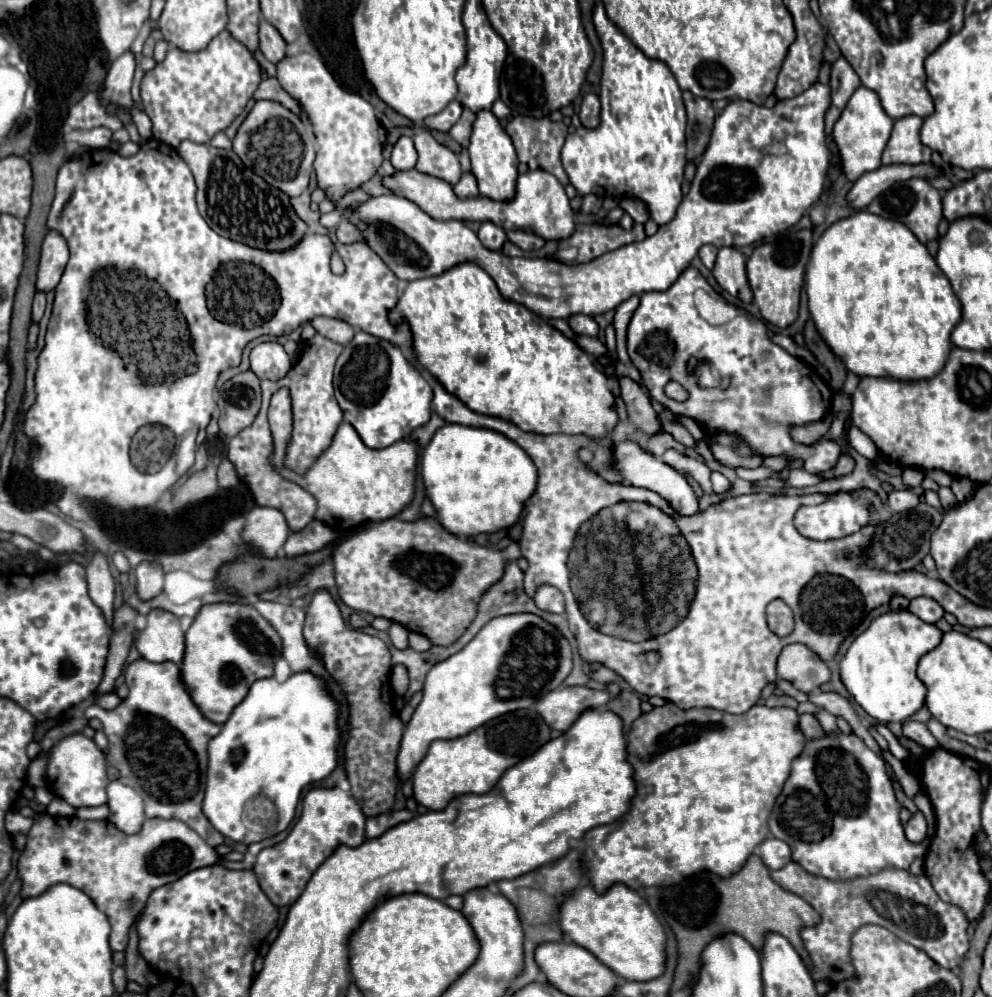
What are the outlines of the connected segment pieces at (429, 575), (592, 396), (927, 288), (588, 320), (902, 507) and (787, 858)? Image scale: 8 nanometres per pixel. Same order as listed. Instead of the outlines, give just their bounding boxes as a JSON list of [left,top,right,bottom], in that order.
[[284,518,522,646],[390,262,620,440],[806,210,962,380],[568,314,598,336],[888,488,918,512],[758,838,792,870]]

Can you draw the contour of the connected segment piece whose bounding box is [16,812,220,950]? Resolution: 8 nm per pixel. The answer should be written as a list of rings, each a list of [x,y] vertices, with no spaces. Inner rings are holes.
[[[36,812],[34,824],[26,834],[26,846],[18,856],[16,868],[18,868],[18,878],[22,880],[22,898],[32,898],[44,892],[44,888],[50,888],[52,884],[66,882],[74,888],[80,888],[86,892],[92,902],[96,904],[98,910],[102,910],[112,926],[110,932],[110,948],[112,950],[124,950],[128,944],[128,932],[132,924],[136,922],[138,914],[144,910],[146,900],[150,894],[170,882],[176,882],[184,874],[212,866],[220,860],[214,848],[210,848],[192,828],[188,828],[180,820],[164,820],[164,818],[152,818],[146,820],[142,830],[138,834],[124,834],[120,832],[112,822],[108,820],[80,820],[76,816],[52,816],[48,812]]]

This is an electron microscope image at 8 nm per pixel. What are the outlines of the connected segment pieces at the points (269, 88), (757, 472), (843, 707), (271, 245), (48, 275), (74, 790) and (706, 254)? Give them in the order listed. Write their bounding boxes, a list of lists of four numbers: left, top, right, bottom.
[[254,78,306,120],[736,466,776,482],[810,692,880,754],[176,140,308,252],[36,232,68,292],[46,734,108,808],[698,244,718,270]]

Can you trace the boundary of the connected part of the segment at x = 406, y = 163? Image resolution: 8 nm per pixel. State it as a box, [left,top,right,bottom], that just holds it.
[392,136,418,170]

